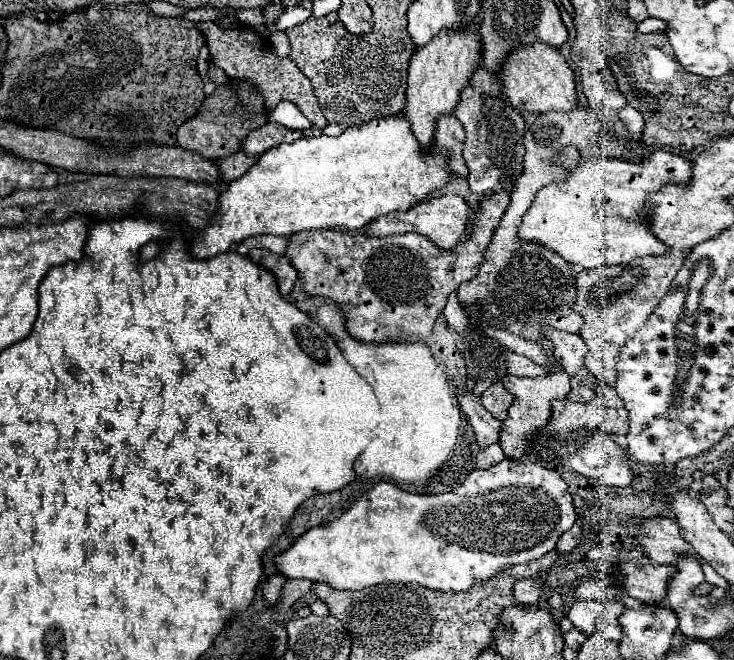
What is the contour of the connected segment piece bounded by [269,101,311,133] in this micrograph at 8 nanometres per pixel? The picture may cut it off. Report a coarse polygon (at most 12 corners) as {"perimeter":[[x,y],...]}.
{"perimeter":[[289,101],[279,103],[269,121],[293,131],[309,131],[309,119]]}

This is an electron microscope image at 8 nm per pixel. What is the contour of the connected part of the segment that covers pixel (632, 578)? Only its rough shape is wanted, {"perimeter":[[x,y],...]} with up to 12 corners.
{"perimeter":[[621,561],[625,591],[645,603],[665,603],[671,565]]}

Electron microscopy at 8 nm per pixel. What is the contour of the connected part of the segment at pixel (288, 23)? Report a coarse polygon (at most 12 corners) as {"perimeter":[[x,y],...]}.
{"perimeter":[[289,7],[279,17],[277,27],[287,31],[307,21],[311,9]]}

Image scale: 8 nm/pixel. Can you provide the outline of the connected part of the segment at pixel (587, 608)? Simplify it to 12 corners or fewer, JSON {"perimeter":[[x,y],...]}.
{"perimeter":[[575,601],[567,617],[589,633],[589,613],[601,613],[599,601]]}

